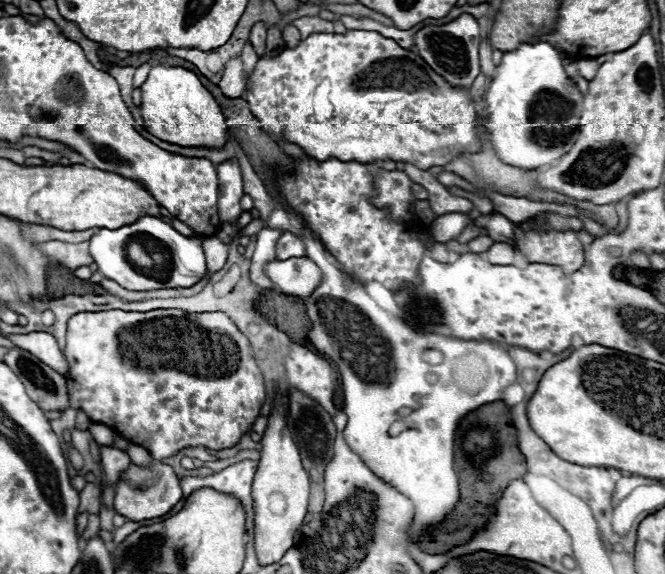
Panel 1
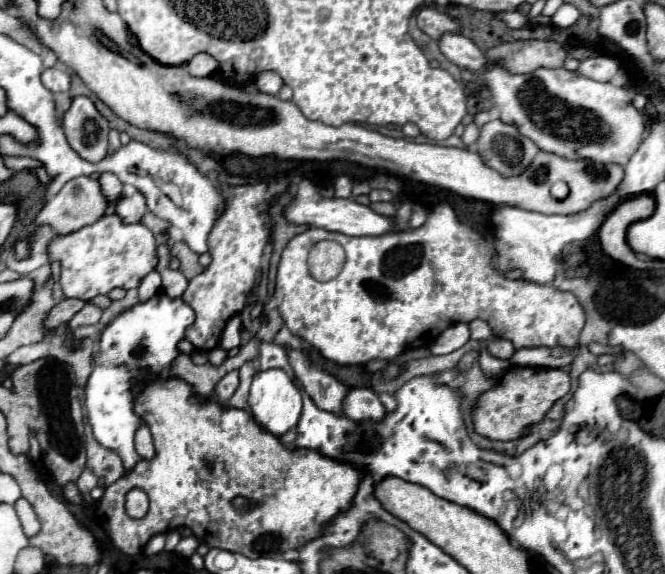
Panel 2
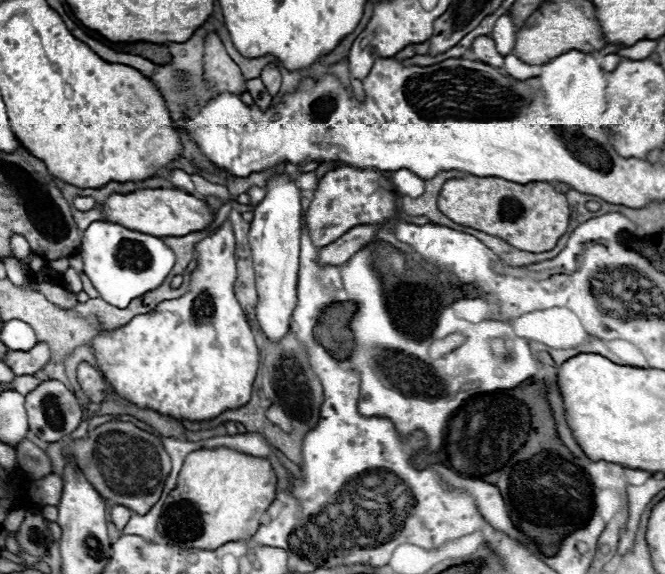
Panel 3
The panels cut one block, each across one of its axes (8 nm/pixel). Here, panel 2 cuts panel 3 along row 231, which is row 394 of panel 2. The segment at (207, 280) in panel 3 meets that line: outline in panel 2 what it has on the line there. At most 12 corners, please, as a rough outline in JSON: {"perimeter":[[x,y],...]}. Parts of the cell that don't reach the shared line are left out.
{"perimeter":[[232,370],[216,384],[216,398],[228,400],[240,380]]}

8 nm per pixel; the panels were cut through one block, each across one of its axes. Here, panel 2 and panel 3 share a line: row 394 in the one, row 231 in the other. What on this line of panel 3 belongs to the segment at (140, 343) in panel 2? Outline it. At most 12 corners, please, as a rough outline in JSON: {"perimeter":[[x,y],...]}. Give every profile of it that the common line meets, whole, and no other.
{"perimeter":[[92,222],[80,254],[100,298],[126,308],[174,266],[162,238]]}

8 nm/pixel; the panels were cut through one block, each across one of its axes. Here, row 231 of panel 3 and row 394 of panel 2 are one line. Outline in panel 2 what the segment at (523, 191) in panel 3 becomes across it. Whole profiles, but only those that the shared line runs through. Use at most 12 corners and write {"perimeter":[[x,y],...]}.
{"perimeter":[[512,366],[472,410],[476,434],[526,436],[570,392],[564,370]]}

